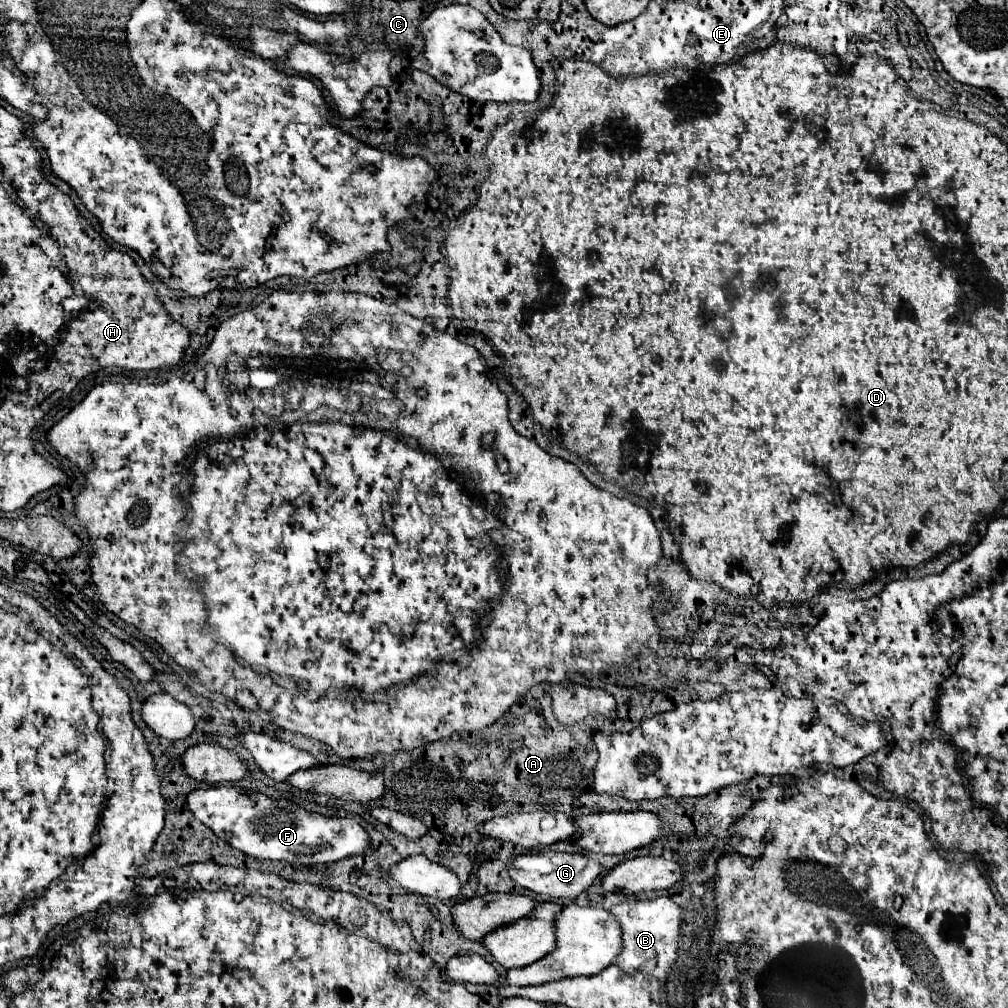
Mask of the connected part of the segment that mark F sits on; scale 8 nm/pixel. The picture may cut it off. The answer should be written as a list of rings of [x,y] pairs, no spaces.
[[[233,785],[197,789],[189,793],[187,805],[191,813],[219,839],[257,859],[315,865],[335,863],[345,857],[365,855],[367,851],[371,851],[371,837],[357,821],[311,813],[287,799],[271,799],[263,793],[251,797],[243,789]]]

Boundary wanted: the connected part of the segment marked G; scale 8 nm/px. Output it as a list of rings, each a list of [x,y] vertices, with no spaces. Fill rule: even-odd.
[[[543,851],[543,853],[527,853],[519,855],[509,863],[509,875],[511,879],[527,887],[535,893],[549,895],[549,897],[563,897],[563,899],[575,899],[579,893],[587,891],[593,881],[601,875],[603,867],[599,861],[589,859],[579,853],[557,853],[557,851]]]

